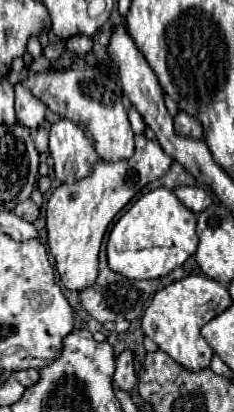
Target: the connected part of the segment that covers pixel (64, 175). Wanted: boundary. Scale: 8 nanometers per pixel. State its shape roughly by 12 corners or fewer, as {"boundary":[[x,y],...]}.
{"boundary":[[69,119],[51,125],[49,151],[61,183],[87,177],[99,161]]}

